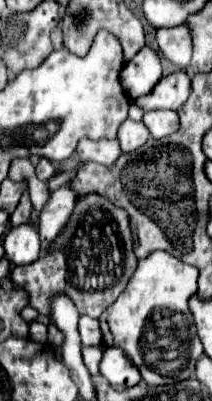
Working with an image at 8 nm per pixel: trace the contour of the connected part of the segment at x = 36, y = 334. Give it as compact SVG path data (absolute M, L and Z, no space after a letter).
M31 322L29 324L29 338L35 342L47 342L47 324L43 322Z

